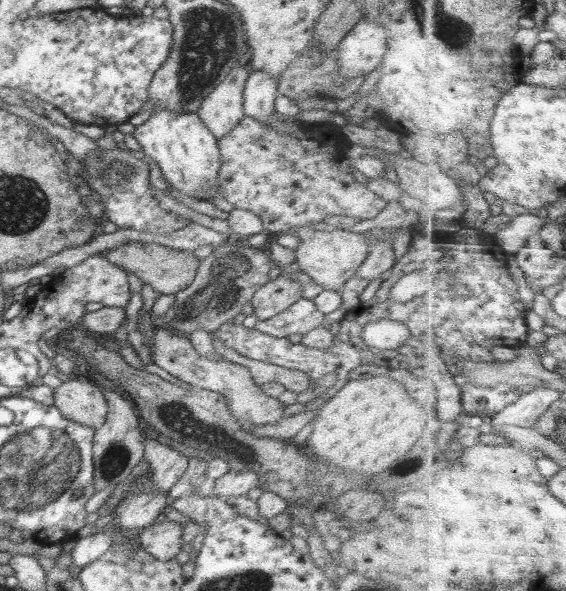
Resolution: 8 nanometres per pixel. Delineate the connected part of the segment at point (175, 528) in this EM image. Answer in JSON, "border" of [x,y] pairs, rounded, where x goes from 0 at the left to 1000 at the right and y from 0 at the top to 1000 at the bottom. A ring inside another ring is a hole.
{"border":[[[293,878],[286,885],[258,890],[244,904],[244,917],[272,944],[297,951],[307,948],[322,927],[322,897],[322,887]]]}

